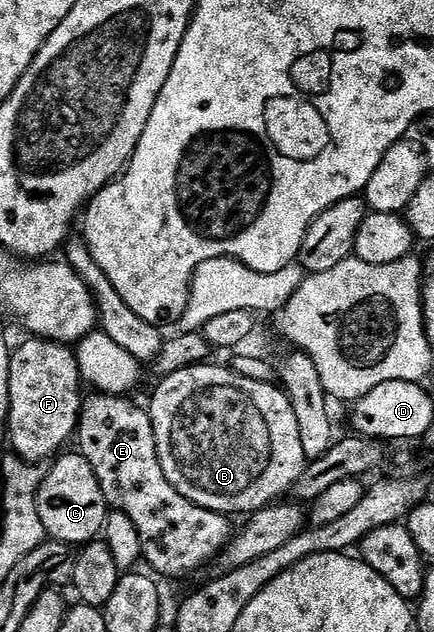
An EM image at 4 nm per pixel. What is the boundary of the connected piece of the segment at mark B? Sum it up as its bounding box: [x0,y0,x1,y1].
[147,363,307,514]

